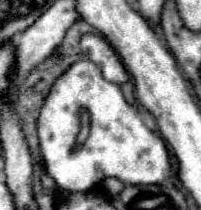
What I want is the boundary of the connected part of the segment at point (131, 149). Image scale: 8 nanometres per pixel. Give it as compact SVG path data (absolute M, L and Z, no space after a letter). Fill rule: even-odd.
M80 60L80 62L72 64L58 78L58 82L54 82L54 86L42 106L40 118L38 118L38 138L40 138L40 152L42 152L42 158L46 164L46 172L56 180L58 188L70 190L70 192L90 190L92 186L96 186L98 182L102 182L108 176L114 176L126 184L162 184L170 176L170 170L172 170L168 148L166 148L164 140L144 126L144 122L138 116L138 110L124 100L120 86L104 80L98 66L94 66L94 62L90 62L90 60ZM82 108L86 108L90 112L92 126L90 126L90 136L86 138L82 148L74 150L74 140L80 130L78 112Z

